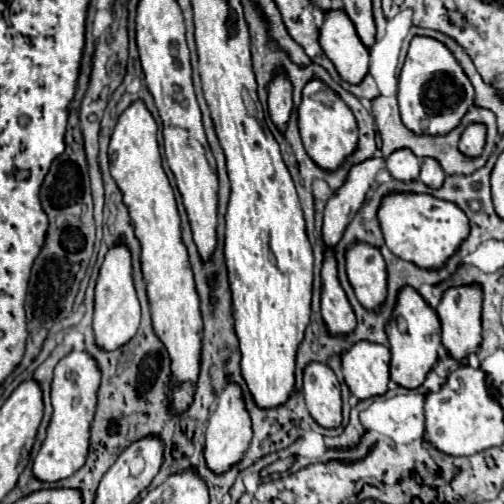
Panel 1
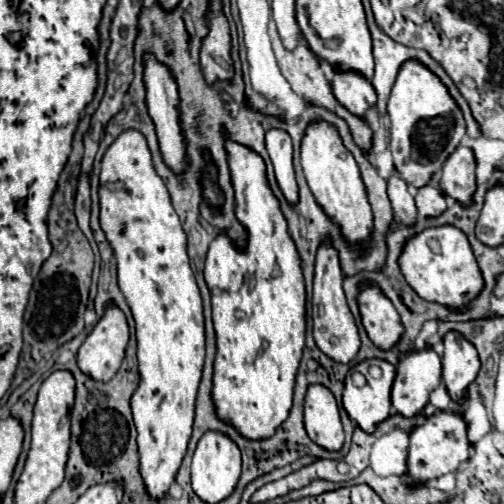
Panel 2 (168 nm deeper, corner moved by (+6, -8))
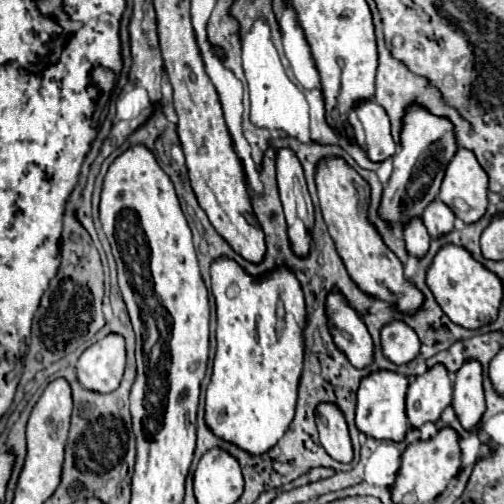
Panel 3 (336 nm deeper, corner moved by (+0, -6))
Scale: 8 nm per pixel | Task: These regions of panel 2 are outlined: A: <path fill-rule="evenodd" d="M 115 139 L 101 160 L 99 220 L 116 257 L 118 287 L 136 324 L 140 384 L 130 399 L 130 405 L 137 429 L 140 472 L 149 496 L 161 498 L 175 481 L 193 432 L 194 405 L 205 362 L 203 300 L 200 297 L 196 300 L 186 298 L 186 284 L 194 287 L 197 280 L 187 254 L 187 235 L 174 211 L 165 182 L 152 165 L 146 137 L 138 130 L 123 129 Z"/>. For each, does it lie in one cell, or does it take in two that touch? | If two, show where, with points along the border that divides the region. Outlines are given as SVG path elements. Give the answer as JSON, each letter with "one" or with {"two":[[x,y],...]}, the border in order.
{"A":"one"}

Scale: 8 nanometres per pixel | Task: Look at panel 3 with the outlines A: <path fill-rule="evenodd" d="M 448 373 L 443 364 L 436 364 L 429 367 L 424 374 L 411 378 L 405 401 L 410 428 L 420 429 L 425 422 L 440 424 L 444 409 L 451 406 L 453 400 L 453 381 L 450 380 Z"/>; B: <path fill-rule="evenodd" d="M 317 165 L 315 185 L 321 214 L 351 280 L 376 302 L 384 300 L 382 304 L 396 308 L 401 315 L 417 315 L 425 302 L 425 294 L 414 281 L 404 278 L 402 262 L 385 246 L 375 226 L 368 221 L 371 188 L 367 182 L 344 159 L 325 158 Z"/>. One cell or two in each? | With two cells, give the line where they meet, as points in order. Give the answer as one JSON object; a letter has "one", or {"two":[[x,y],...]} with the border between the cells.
{"A":"one","B":"one"}

